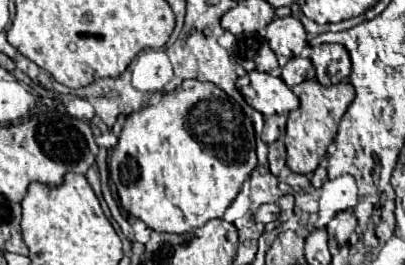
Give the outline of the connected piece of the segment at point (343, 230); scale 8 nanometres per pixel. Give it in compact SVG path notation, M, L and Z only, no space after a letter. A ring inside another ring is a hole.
M341 211L339 215L335 215L329 225L327 225L327 231L329 231L329 245L333 247L339 247L343 243L349 241L353 229L357 225L357 219L351 211Z

